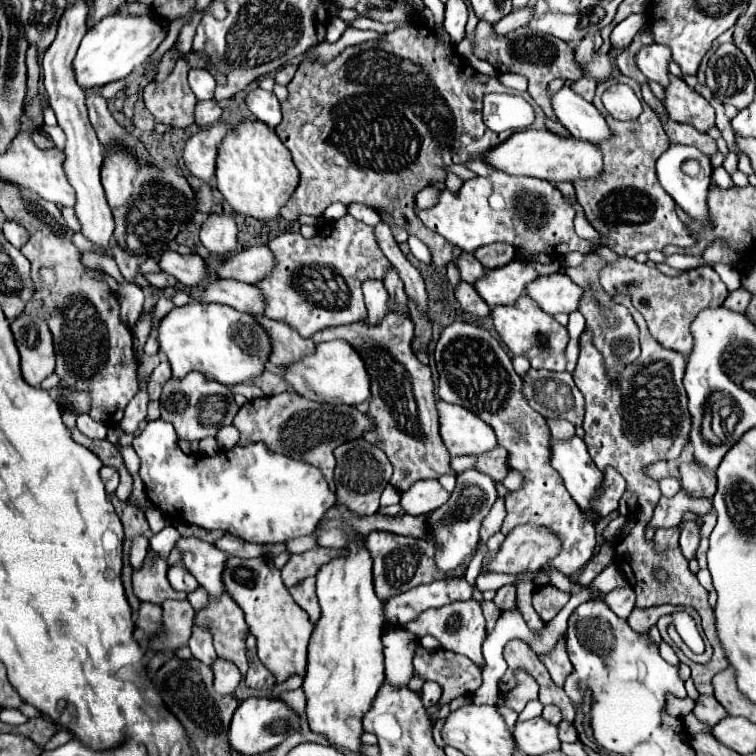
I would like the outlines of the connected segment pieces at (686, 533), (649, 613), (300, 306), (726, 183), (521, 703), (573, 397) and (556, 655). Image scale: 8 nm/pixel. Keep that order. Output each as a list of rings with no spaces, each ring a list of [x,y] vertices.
[[[682,521],[678,525],[678,529],[680,529],[680,545],[678,547],[686,559],[692,559],[696,555],[696,549],[698,549],[700,529],[694,521]]]
[[[660,605],[660,607],[652,607],[652,609],[634,609],[630,613],[630,617],[626,619],[630,629],[644,635],[650,631],[650,627],[656,625],[656,621],[662,617],[662,615],[670,615],[674,611],[680,611],[680,607],[674,607],[674,605]]]
[[[344,215],[332,221],[324,231],[312,239],[304,239],[300,233],[284,233],[268,243],[278,259],[270,277],[260,281],[260,289],[266,297],[264,315],[274,321],[282,321],[296,329],[302,337],[334,327],[364,321],[368,317],[362,283],[366,279],[384,279],[392,263],[380,253],[374,239],[374,229],[352,215]]]
[[[714,167],[712,177],[714,177],[714,181],[716,181],[720,187],[732,187],[732,185],[734,185],[730,173],[728,173],[726,169],[722,169],[722,167]]]
[[[522,671],[518,673],[518,685],[508,695],[500,695],[498,705],[508,705],[520,713],[532,699],[538,699],[538,683],[526,671]]]
[[[528,369],[528,373],[522,375],[522,395],[540,415],[550,419],[566,419],[576,427],[582,425],[584,397],[576,389],[570,373]]]
[[[564,639],[558,641],[558,645],[554,647],[554,651],[552,651],[550,655],[540,657],[540,659],[542,659],[542,663],[546,665],[552,681],[554,681],[558,687],[562,687],[564,681],[566,681],[566,677],[568,677],[568,673],[572,673],[572,663],[570,663],[570,659],[568,659],[568,653],[564,653]]]

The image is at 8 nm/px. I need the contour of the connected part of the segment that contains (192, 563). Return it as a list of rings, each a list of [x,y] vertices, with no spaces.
[[[196,537],[180,539],[176,547],[184,553],[184,565],[196,577],[200,587],[204,587],[210,597],[220,597],[224,593],[222,571],[228,555]]]

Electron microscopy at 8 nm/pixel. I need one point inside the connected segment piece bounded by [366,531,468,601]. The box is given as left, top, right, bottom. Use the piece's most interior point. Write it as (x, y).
(400, 563)

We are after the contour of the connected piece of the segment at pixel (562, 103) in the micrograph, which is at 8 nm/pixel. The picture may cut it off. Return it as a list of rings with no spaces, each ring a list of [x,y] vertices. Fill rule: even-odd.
[[[562,87],[556,95],[550,93],[550,101],[558,115],[558,121],[570,131],[572,137],[594,143],[612,137],[604,115],[592,103],[578,97],[570,87]]]

